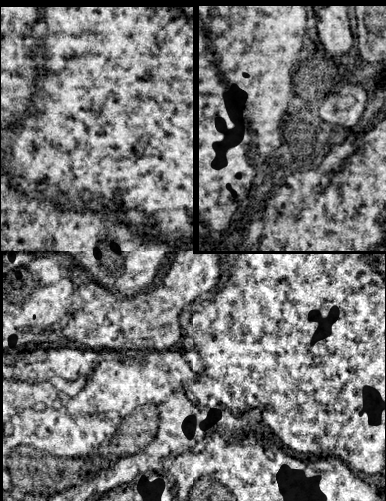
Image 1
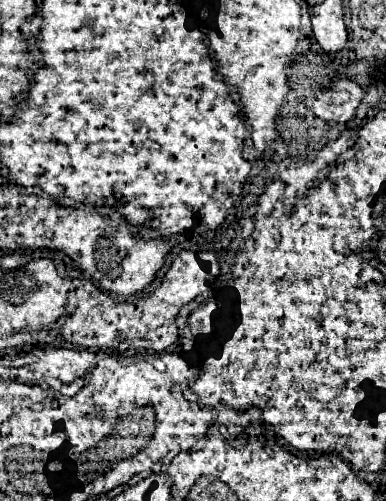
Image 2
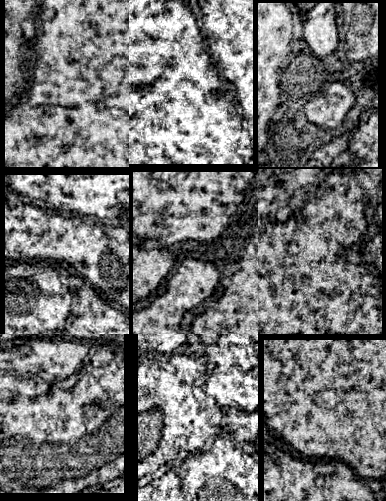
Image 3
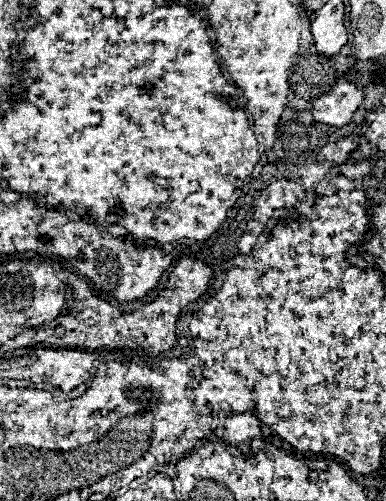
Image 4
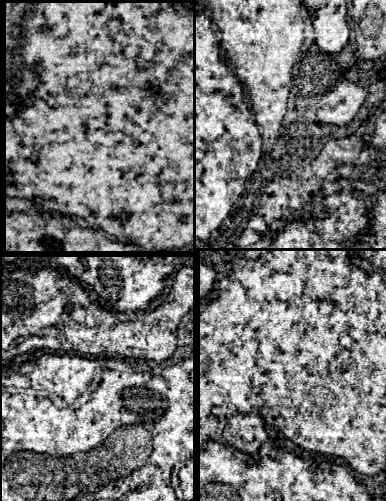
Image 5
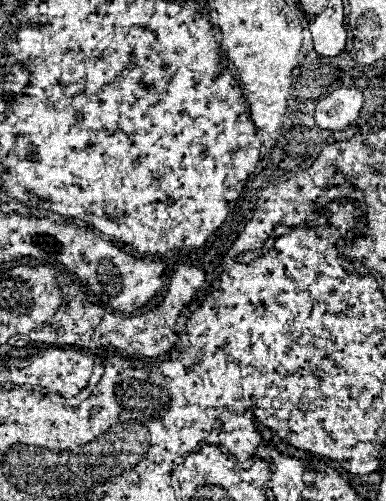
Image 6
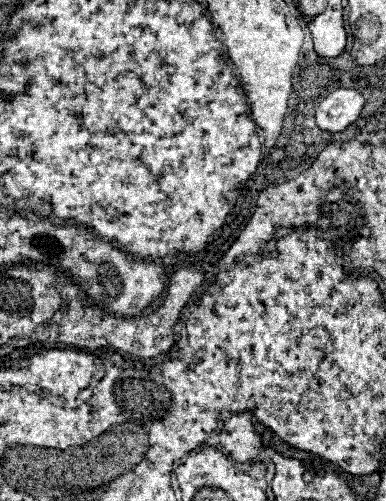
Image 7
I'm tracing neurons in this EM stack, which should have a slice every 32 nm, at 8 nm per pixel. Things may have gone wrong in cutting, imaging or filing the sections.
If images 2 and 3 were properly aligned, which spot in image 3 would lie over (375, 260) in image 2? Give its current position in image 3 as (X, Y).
(370, 262)

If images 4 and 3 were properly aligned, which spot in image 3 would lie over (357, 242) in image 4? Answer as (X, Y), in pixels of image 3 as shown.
(352, 244)

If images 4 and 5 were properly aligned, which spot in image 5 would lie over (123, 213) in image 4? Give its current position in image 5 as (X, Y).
(128, 216)

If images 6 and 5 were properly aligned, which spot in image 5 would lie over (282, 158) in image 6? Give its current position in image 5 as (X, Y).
(284, 155)

